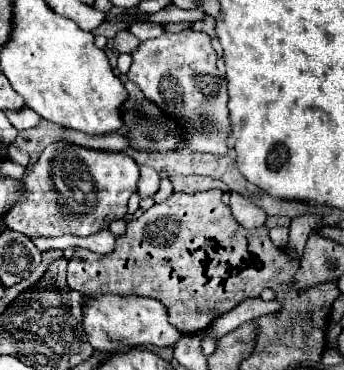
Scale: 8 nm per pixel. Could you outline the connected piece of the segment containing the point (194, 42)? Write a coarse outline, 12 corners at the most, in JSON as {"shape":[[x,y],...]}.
{"shape":[[211,37],[143,41],[127,77],[181,125],[179,151],[227,155]]}

